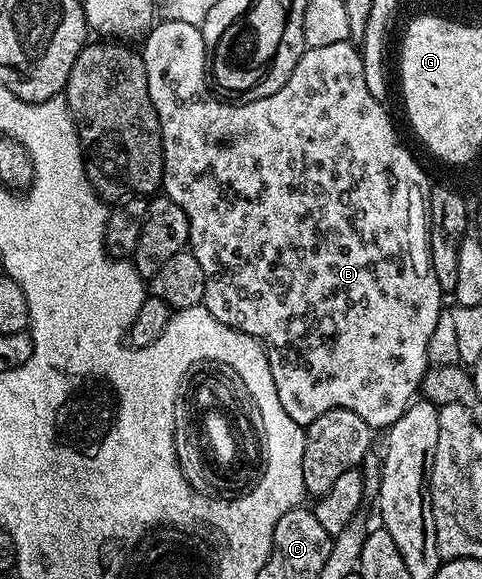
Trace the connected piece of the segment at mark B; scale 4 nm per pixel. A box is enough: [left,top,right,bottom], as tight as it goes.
[142,19,442,429]

